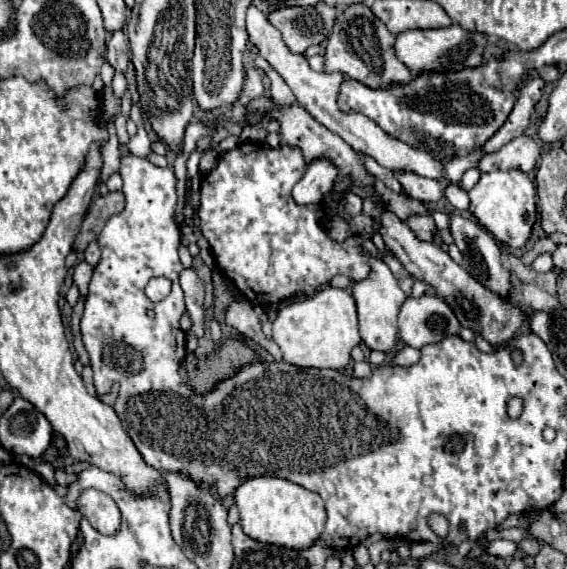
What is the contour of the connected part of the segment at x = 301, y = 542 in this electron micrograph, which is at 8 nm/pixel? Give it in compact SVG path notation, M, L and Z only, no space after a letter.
M252 477L244 481L236 493L234 503L240 511L240 525L244 533L256 541L278 545L286 549L308 549L320 539L326 523L324 501L296 483L278 477Z

